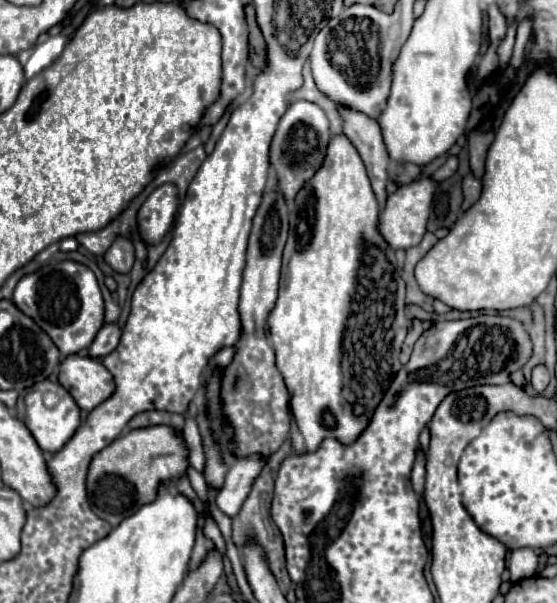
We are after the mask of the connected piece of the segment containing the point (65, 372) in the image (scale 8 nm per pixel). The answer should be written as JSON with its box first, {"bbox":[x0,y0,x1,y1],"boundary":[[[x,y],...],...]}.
{"bbox":[59,354,115,410],"boundary":[[[69,354],[59,364],[59,384],[73,396],[79,408],[93,410],[97,404],[107,400],[115,382],[107,368],[89,356]]]}

